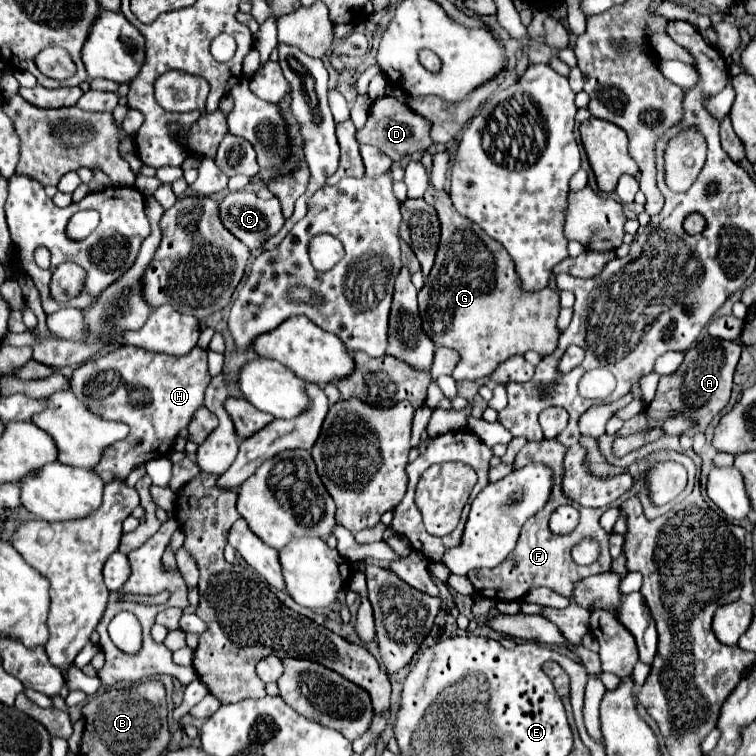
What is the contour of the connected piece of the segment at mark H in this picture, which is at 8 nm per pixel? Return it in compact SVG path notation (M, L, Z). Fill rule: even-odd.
M122 346L116 350L98 356L98 360L88 360L80 368L74 370L70 384L72 392L86 402L86 406L106 418L118 420L130 426L130 434L112 444L100 464L94 468L104 482L126 480L126 476L140 464L146 464L158 456L162 456L174 446L176 436L184 430L192 418L192 414L204 406L204 392L210 382L210 374L206 368L206 350L194 348L186 356L168 356L154 354L134 346ZM98 374L98 394L94 394Z

